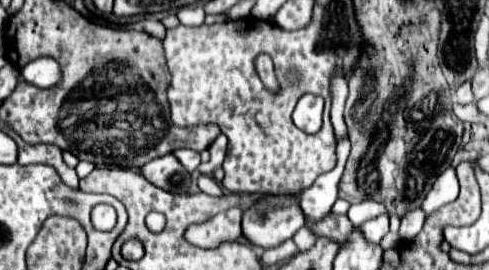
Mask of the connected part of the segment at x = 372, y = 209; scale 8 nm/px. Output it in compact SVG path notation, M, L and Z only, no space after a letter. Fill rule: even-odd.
M363 201L363 203L351 205L347 217L351 219L353 225L361 225L361 223L365 223L365 221L377 217L377 215L383 215L383 213L387 213L387 209L383 209L381 203L377 203L377 201Z

